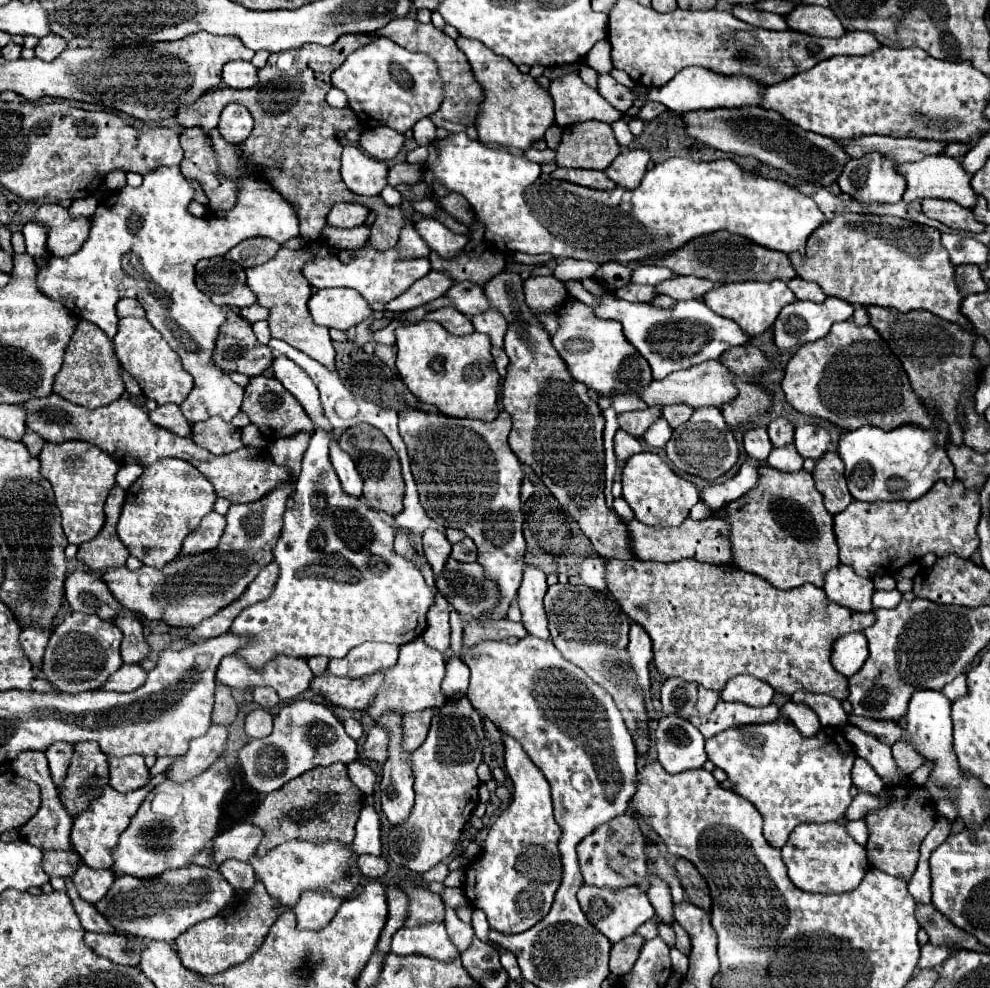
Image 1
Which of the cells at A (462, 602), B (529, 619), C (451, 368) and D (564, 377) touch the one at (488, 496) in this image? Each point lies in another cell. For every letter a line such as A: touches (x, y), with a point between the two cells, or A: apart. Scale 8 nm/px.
A: touches (496, 587)
B: touches (521, 579)
C: touches (470, 418)
D: touches (508, 436)

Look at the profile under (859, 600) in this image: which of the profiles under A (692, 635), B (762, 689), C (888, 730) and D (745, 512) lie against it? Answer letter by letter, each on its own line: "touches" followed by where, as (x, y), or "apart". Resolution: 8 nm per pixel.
A: touches (843, 605)
B: apart
C: apart
D: touches (827, 572)

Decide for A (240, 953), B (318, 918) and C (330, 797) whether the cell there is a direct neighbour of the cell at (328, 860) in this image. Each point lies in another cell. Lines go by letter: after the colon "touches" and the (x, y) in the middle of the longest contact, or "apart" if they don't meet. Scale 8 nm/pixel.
A: touches (269, 893)
B: touches (318, 891)
C: touches (301, 839)

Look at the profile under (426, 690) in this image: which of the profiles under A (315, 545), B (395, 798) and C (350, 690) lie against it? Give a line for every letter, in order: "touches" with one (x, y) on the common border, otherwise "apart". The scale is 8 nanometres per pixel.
A: touches (409, 641)
B: touches (389, 711)
C: touches (377, 690)

